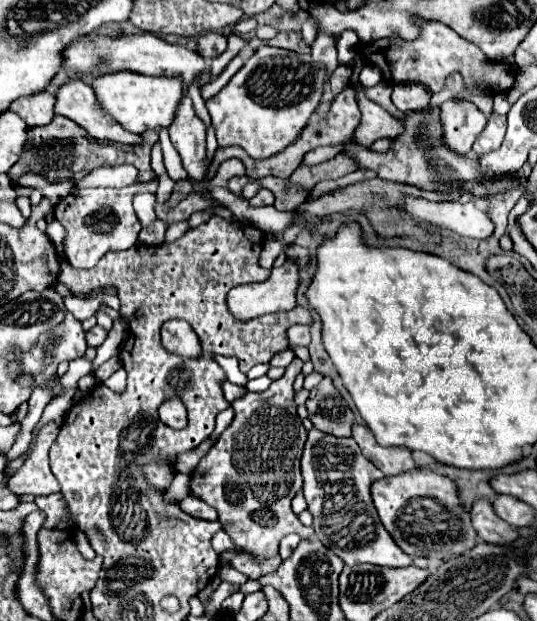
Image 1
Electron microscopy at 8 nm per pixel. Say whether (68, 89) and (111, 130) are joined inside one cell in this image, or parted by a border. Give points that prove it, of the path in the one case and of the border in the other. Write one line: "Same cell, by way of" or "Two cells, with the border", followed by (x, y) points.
Same cell, by way of (86, 113)

